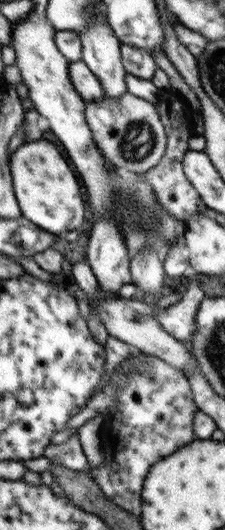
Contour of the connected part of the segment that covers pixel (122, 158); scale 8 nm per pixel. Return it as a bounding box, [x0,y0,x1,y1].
[86,92,167,175]

